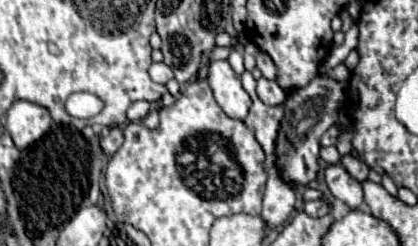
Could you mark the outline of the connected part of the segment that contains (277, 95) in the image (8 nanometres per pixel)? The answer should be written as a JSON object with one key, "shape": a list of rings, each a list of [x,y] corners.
{"shape":[[[260,78],[260,80],[258,80],[256,92],[258,92],[258,98],[260,98],[264,104],[268,104],[268,106],[280,106],[280,104],[284,104],[284,100],[286,100],[286,92],[284,92],[276,82],[266,80],[266,78]]]}

